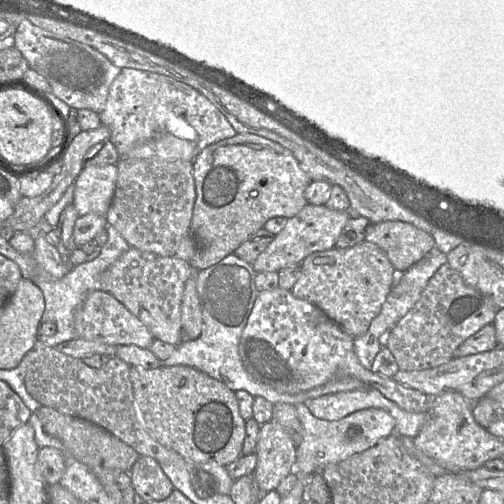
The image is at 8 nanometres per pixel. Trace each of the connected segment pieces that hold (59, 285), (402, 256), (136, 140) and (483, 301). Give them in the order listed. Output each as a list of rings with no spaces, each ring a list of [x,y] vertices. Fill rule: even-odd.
[[[107,225],[105,231],[108,234],[108,239],[96,259],[74,266],[68,274],[59,280],[39,279],[32,281],[41,289],[45,299],[45,310],[40,319],[40,325],[45,322],[53,322],[57,326],[57,332],[50,337],[40,337],[37,331],[37,339],[42,340],[46,346],[55,347],[63,342],[77,338],[74,329],[74,314],[76,310],[83,303],[89,292],[101,290],[101,275],[122,254],[131,248],[115,227]]]
[[[401,221],[374,225],[365,241],[381,248],[398,274],[420,261],[435,247],[431,234]]]
[[[121,69],[110,87],[100,116],[101,125],[110,130],[109,140],[116,147],[119,160],[159,130],[168,129],[171,118],[184,118],[193,128],[197,151],[237,134],[223,113],[196,89],[165,75],[135,69]]]
[[[446,263],[431,277],[415,306],[393,326],[386,348],[393,354],[402,371],[435,368],[453,359],[455,350],[466,339],[485,325],[493,324],[497,312],[497,307],[489,297],[468,286],[462,276]]]

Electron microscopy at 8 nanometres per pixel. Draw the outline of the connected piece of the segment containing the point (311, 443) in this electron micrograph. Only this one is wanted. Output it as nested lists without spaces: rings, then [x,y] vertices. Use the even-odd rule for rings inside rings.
[[[304,403],[294,406],[303,429],[302,439],[296,446],[295,471],[300,476],[321,473],[326,466],[375,446],[395,431],[395,419],[383,409],[360,410],[340,420],[326,421],[314,417]]]

